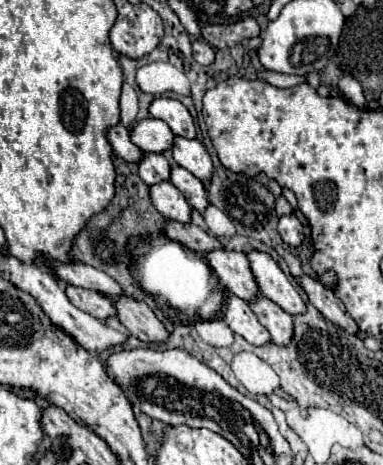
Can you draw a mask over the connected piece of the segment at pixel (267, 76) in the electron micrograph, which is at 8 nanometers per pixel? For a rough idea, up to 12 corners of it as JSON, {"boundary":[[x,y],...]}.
{"boundary":[[267,70],[257,77],[271,85],[289,88],[306,82],[303,76],[284,75]]}

